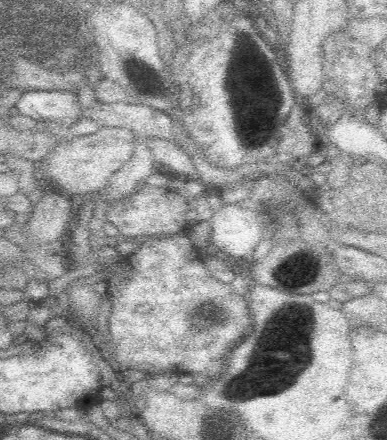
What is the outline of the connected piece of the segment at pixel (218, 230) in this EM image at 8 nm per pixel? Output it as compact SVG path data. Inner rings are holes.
M226 205L212 217L212 245L232 257L254 251L262 239L262 225L252 211Z

